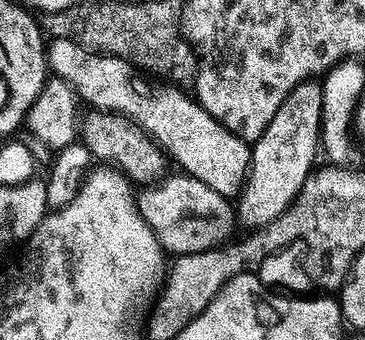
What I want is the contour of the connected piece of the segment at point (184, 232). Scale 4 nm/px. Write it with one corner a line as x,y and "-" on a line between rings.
187,174
179,175
165,175
159,182
139,189
141,218
147,222
165,253
185,256
217,247
225,239
223,236
231,228
232,220
234,224
233,205
222,194
210,190
206,182
198,182
198,178

